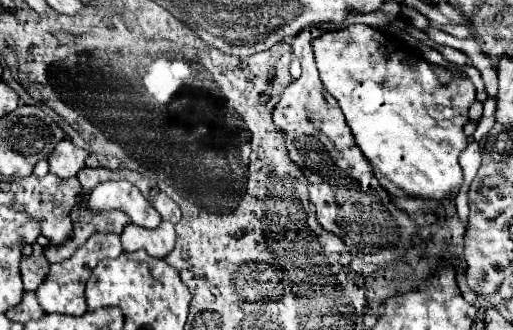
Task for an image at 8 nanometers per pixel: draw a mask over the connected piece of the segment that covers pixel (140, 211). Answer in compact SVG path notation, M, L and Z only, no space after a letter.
M105 181L97 185L91 193L89 209L95 213L105 209L121 209L133 223L145 229L157 229L161 223L161 215L157 215L149 199L145 199L143 193L129 181Z

